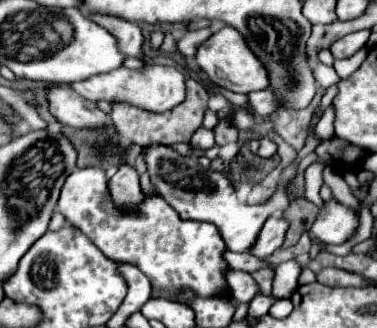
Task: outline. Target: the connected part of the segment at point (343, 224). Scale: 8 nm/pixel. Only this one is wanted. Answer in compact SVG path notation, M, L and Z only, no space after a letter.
M333 197L329 201L323 201L323 207L319 209L317 219L313 221L311 233L323 243L341 245L355 235L357 227L359 227L357 213Z

